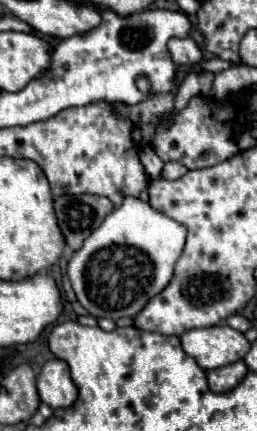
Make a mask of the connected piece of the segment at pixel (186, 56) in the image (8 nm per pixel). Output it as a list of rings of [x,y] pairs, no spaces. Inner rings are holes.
[[[172,38],[168,50],[176,64],[196,64],[202,60],[202,52],[192,38]]]

